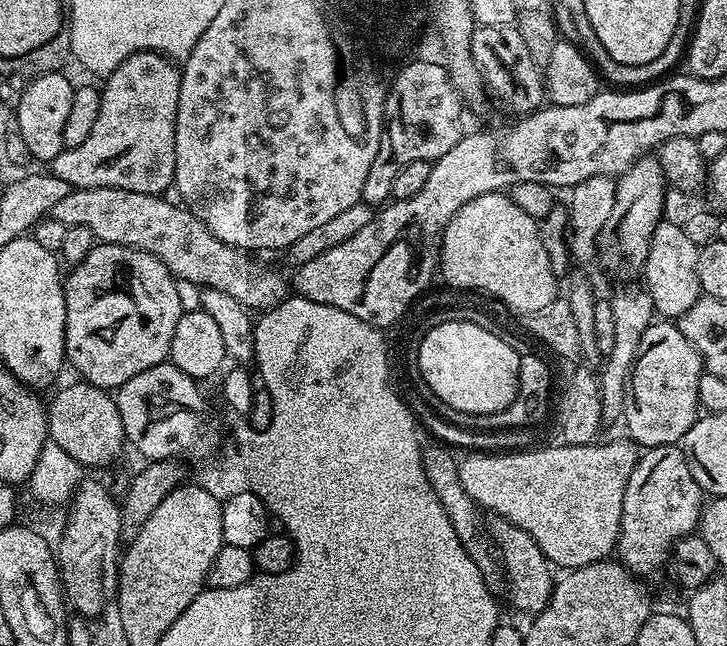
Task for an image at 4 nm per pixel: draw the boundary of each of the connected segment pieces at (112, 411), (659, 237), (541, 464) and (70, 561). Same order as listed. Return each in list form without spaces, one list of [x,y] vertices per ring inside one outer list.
[[[87,382],[68,384],[52,401],[47,401],[46,415],[48,417],[48,438],[51,443],[62,446],[74,462],[78,462],[81,469],[104,468],[123,448],[126,448],[122,418],[118,414],[115,395],[109,389],[99,388]]]
[[[679,223],[661,224],[654,230],[650,238],[650,250],[646,254],[646,262],[642,273],[643,287],[648,289],[652,299],[652,307],[664,318],[679,318],[698,302],[702,295],[698,282],[698,248],[690,242],[689,235]]]
[[[623,439],[612,440],[609,444],[593,442],[578,446],[553,443],[552,448],[533,446],[527,450],[501,450],[495,454],[473,451],[465,455],[468,456],[465,460],[459,461],[462,490],[466,490],[485,513],[493,512],[493,517],[526,530],[526,534],[538,542],[538,550],[542,550],[549,564],[557,569],[571,570],[607,560],[620,543],[622,500],[638,459],[637,445],[631,439]]]
[[[83,479],[73,492],[69,503],[68,516],[65,517],[65,528],[62,538],[56,547],[57,568],[61,573],[62,591],[67,603],[79,611],[79,615],[86,618],[93,618],[103,609],[106,595],[106,572],[115,571],[120,560],[122,548],[121,536],[121,512],[119,501],[108,492],[107,488],[96,480]]]

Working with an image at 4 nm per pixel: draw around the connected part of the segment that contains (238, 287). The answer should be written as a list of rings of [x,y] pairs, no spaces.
[[[77,188],[50,213],[51,219],[68,226],[86,226],[101,244],[137,248],[158,258],[176,280],[226,290],[249,310],[276,308],[290,295],[290,284],[276,268],[267,268],[263,259],[222,242],[199,218],[179,203],[171,204],[163,195],[138,194],[138,190],[117,188]]]

